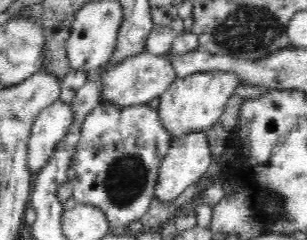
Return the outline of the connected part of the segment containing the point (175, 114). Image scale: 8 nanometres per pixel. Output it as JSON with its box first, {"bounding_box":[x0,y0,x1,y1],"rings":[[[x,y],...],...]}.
{"bounding_box":[156,73,238,141],"rings":[[[208,73],[188,78],[176,77],[172,86],[160,96],[159,108],[156,110],[164,134],[167,134],[171,141],[182,141],[208,131],[216,122],[220,122],[228,98],[237,86],[238,81],[234,80],[234,77],[218,76],[218,73],[213,76]]]}

